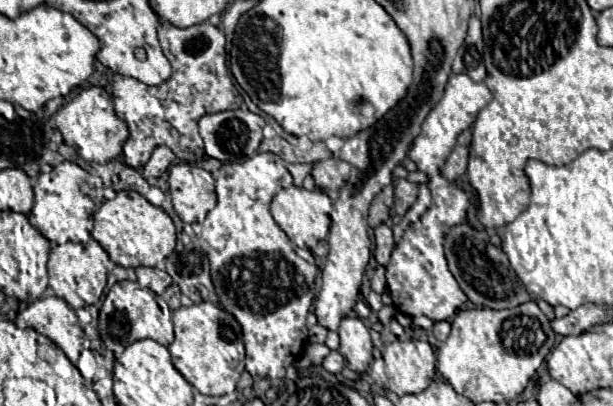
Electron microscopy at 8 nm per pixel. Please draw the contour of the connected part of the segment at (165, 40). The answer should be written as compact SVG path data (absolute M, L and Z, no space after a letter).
M161 21L159 41L173 69L173 75L165 83L149 87L131 77L113 77L115 113L129 127L129 139L123 147L123 157L125 163L135 169L143 167L149 161L153 149L159 145L167 145L179 159L191 163L199 161L205 151L203 139L197 131L197 121L205 113L239 109L243 103L243 97L239 95L227 69L225 35L215 25L199 23L187 29L179 29L169 21Z

